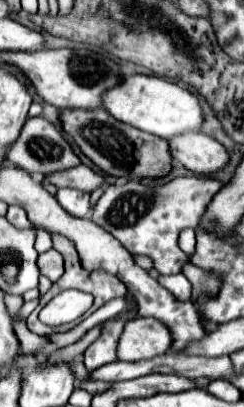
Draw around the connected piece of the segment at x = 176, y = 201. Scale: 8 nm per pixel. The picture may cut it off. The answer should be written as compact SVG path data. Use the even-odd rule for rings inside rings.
M175 177L157 187L147 187L141 181L129 181L127 185L107 185L105 193L97 201L93 209L93 221L101 225L107 233L121 241L127 251L141 253L153 259L153 267L159 275L175 275L181 273L181 267L189 261L189 257L177 247L177 237L181 229L195 227L205 213L207 203L221 189L221 181L217 179L201 179L201 177ZM147 195L155 195L155 201L149 211L143 215L143 201Z

